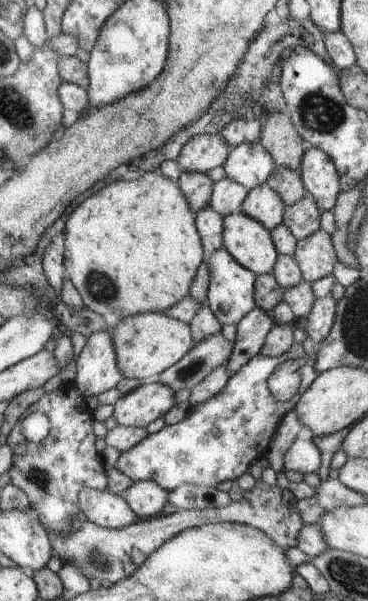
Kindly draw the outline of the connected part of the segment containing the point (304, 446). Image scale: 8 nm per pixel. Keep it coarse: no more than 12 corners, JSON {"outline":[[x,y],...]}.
{"outline":[[295,439],[283,456],[284,469],[315,473],[321,452],[314,441]]}

